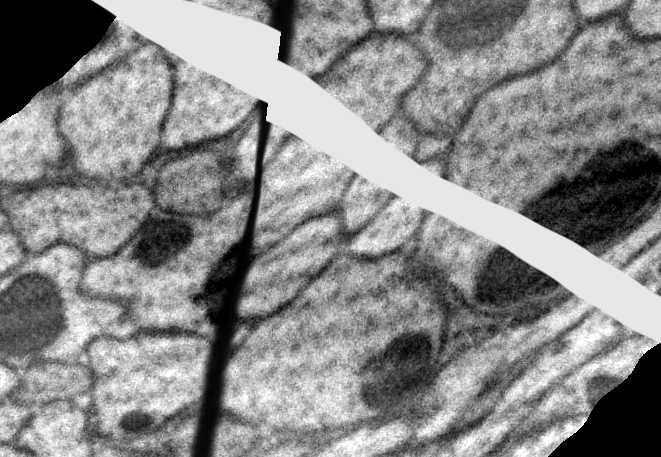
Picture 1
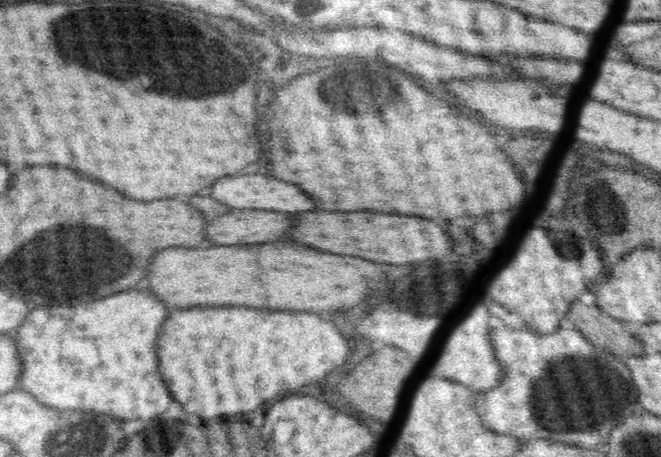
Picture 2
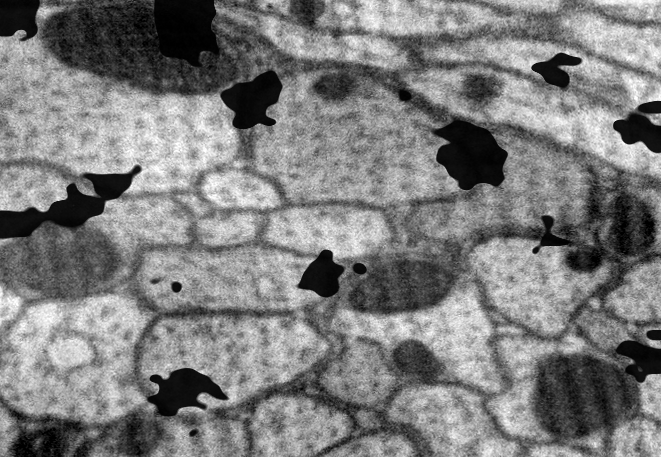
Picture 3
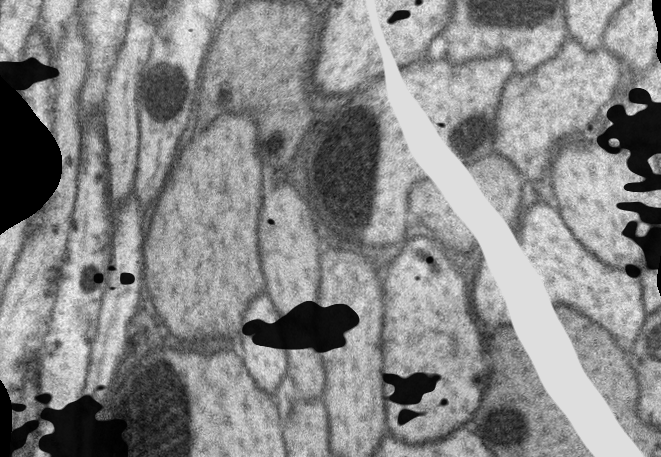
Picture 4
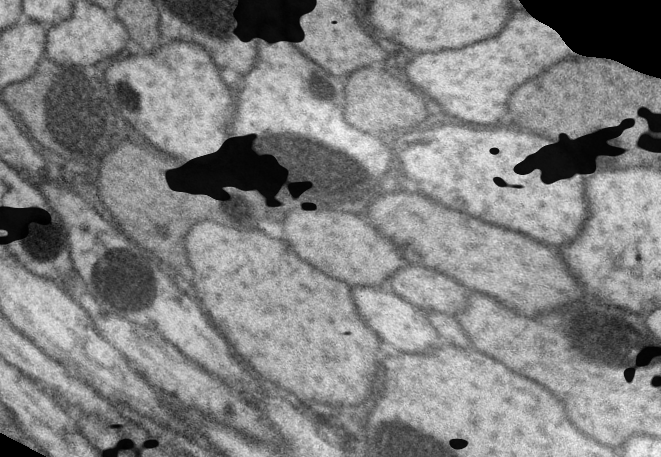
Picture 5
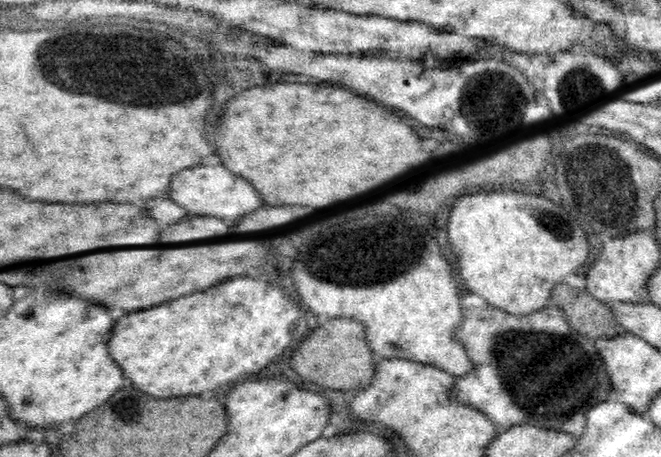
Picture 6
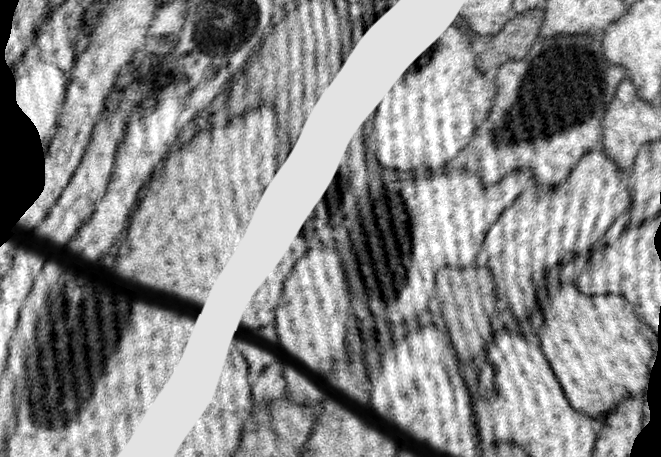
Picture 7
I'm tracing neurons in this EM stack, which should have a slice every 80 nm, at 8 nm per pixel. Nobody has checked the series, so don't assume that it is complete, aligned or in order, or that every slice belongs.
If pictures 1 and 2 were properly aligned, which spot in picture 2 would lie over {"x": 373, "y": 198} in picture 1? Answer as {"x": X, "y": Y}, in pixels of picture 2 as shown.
{"x": 262, "y": 220}

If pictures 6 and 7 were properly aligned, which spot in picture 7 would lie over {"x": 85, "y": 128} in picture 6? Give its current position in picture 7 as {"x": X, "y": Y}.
{"x": 124, "y": 400}

